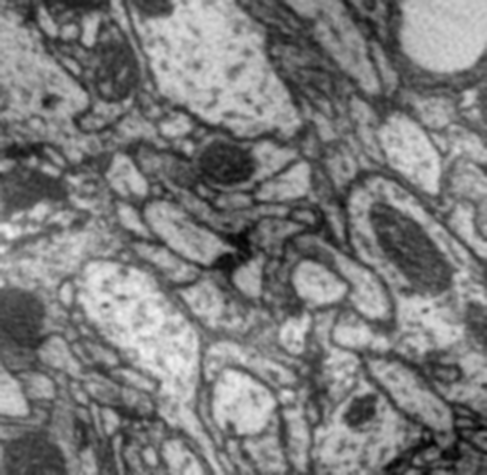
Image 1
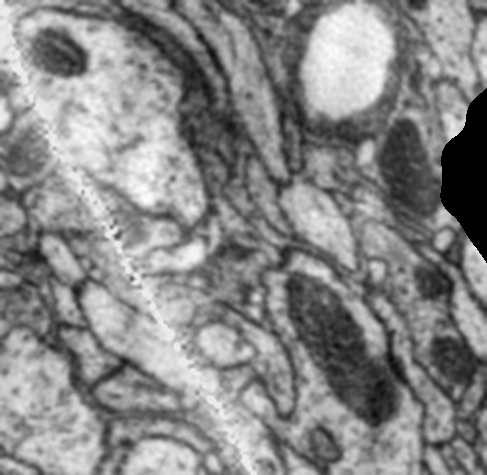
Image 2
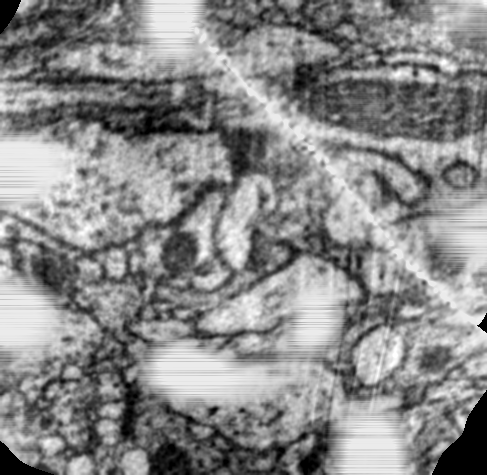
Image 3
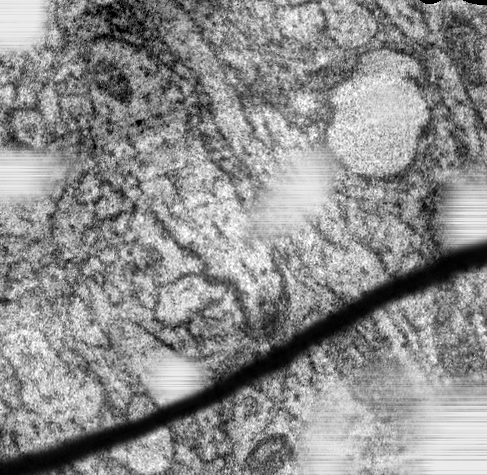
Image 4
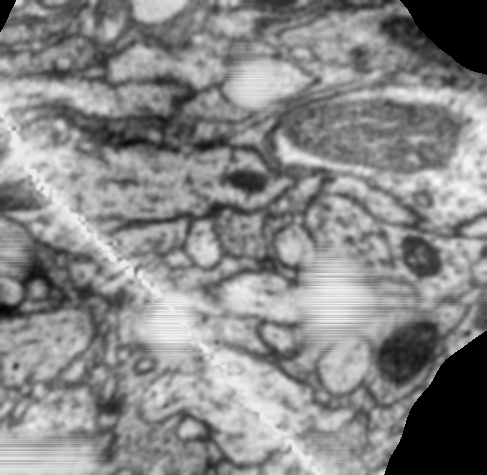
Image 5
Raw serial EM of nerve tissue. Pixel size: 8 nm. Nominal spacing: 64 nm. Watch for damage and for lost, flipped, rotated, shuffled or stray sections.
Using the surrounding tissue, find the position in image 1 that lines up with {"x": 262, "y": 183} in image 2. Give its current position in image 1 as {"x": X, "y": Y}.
{"x": 366, "y": 122}

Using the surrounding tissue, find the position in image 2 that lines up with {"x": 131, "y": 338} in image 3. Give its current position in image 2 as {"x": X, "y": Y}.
{"x": 44, "y": 253}

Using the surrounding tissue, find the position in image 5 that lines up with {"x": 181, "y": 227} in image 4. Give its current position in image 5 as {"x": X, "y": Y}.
{"x": 154, "y": 210}

